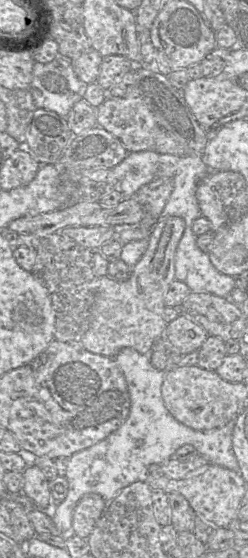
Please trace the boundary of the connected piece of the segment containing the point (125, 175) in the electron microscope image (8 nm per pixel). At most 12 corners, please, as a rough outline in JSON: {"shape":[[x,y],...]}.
{"shape":[[128,153],[112,169],[115,190],[133,196],[156,177],[162,154]]}

